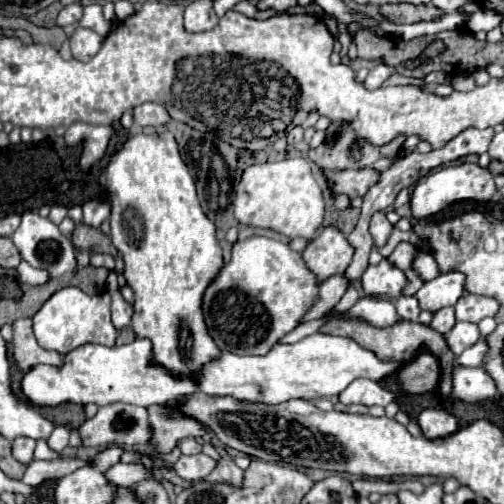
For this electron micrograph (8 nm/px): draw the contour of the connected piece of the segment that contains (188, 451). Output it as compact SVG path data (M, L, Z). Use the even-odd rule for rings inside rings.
M182 439L178 447L182 449L182 455L196 455L202 451L202 445L196 439Z

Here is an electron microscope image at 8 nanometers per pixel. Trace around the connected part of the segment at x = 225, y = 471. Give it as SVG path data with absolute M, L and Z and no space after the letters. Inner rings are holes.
M220 459L214 473L206 477L208 483L228 483L232 487L240 487L244 483L244 471L232 459Z

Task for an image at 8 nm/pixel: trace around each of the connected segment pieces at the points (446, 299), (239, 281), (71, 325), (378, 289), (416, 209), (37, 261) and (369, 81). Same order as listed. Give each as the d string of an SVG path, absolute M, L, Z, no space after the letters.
M450 271L450 273L442 273L434 281L424 283L416 293L420 309L428 309L436 313L442 307L456 305L456 301L464 293L464 281L466 281L464 273Z
M250 237L246 241L234 243L232 259L222 267L218 277L204 293L204 319L208 333L222 351L234 355L266 355L284 335L296 329L302 317L318 301L318 279L306 267L300 253L292 251L286 243L268 237Z
M64 287L56 291L32 317L34 335L44 349L54 349L66 355L84 343L114 345L118 331L110 319L110 295L86 295L78 287Z
M382 259L378 265L368 265L368 269L362 273L362 287L370 297L398 299L406 285L408 279L404 271L390 265L388 259Z
M474 163L450 165L450 167L442 167L442 169L428 173L426 177L422 177L416 183L412 197L410 197L410 213L412 213L412 217L420 219L420 217L428 217L428 215L442 211L446 205L450 205L454 201L464 201L464 199L488 201L494 193L496 193L494 177L480 165L474 165Z
M24 211L22 213L22 223L20 227L14 231L12 241L16 245L16 249L20 251L22 259L28 261L32 267L42 267L48 269L52 277L60 277L66 271L74 271L76 269L76 259L74 259L74 245L68 237L64 237L58 229L58 225L54 225L48 217L42 217L34 211Z
M378 63L376 67L372 67L372 71L370 71L370 75L366 77L366 81L364 81L364 85L366 85L366 89L378 89L390 75L394 75L396 73L396 69L392 67L392 65L386 65L386 63Z

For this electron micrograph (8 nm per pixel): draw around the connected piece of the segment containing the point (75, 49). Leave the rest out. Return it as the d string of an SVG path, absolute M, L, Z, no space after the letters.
M76 27L76 31L72 33L70 37L70 45L72 45L72 55L74 59L86 63L90 61L102 47L102 37L90 29L82 29L82 27Z

